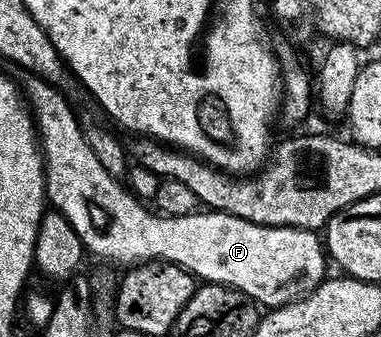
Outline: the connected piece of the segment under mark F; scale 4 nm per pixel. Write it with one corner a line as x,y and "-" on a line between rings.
28,74
25,77
22,92
34,121
38,147
42,153
47,203
55,211
61,212
70,226
74,226
74,234
78,234
91,255
93,252
100,260
123,266
135,266
150,260
168,260
201,281
237,288
268,310
307,296
326,279
326,252
321,237
315,231
306,228
268,228
264,224
255,224
231,216
228,212
215,210
197,210
189,216
166,216
152,210
147,212
143,208
145,205
121,181
108,175
105,167
98,162
97,155
83,137
77,111
68,106
63,94
56,89
59,87
40,76

